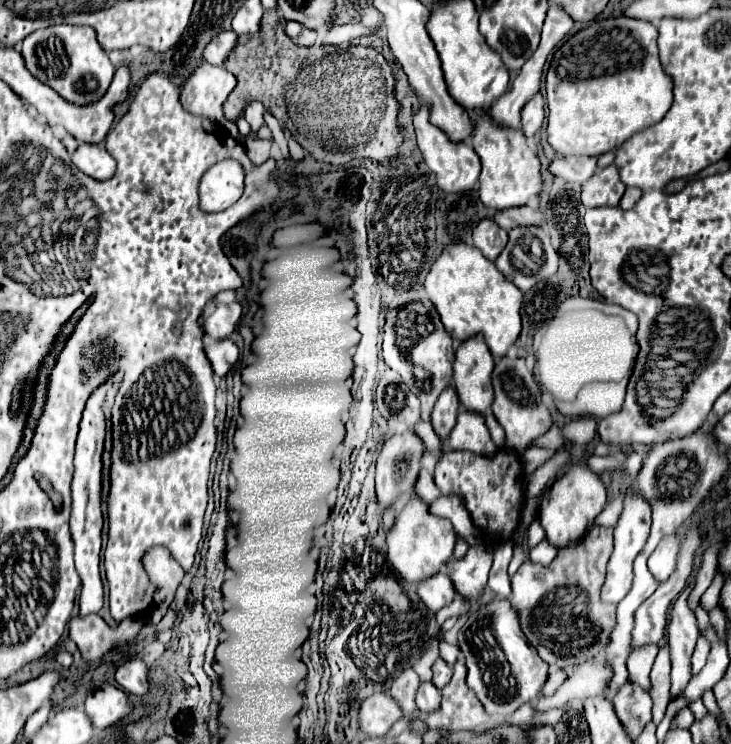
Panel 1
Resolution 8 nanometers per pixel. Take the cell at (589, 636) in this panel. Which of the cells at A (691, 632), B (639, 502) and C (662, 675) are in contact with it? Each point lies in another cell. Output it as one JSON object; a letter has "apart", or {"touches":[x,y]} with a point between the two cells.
{"A":"apart","B":{"touches":[606,572]},"C":"apart"}

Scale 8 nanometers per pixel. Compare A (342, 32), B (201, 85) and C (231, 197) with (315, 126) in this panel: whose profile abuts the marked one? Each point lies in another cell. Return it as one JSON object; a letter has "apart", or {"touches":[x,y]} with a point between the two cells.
{"A":{"touches":[335,45]},"B":{"touches":[229,93]},"C":"apart"}

